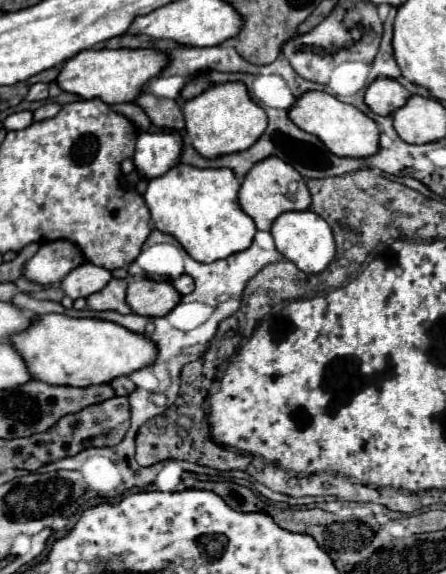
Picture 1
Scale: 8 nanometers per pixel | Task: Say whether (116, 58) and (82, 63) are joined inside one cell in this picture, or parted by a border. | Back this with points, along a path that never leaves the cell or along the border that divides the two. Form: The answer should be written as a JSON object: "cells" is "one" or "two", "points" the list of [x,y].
{"cells":"one","points":[[99,60]]}

